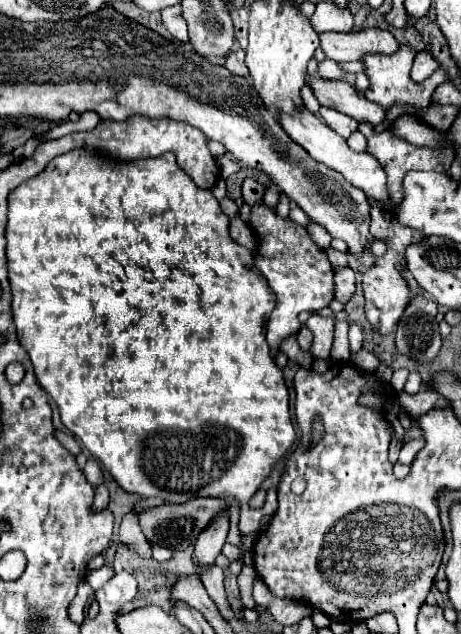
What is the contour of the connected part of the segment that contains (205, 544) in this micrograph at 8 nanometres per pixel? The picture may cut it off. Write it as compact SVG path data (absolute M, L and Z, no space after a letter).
M218 518L218 522L212 522L196 540L192 562L196 566L196 574L200 576L206 568L214 566L216 556L222 552L222 546L226 544L228 534L228 518Z

